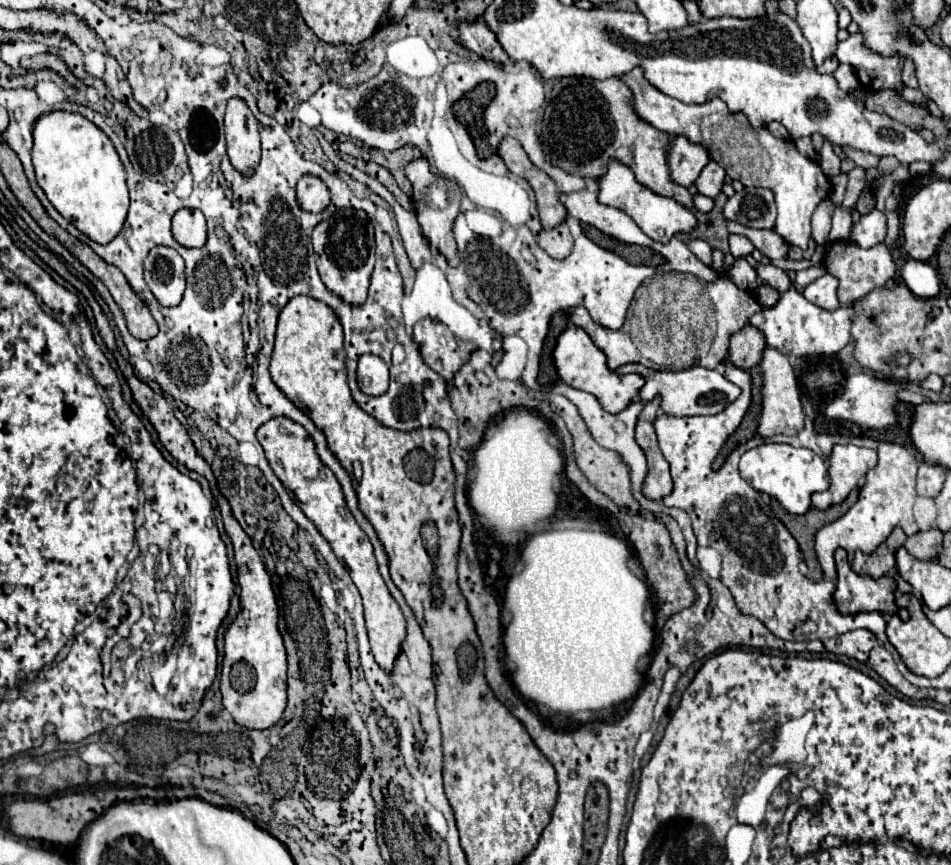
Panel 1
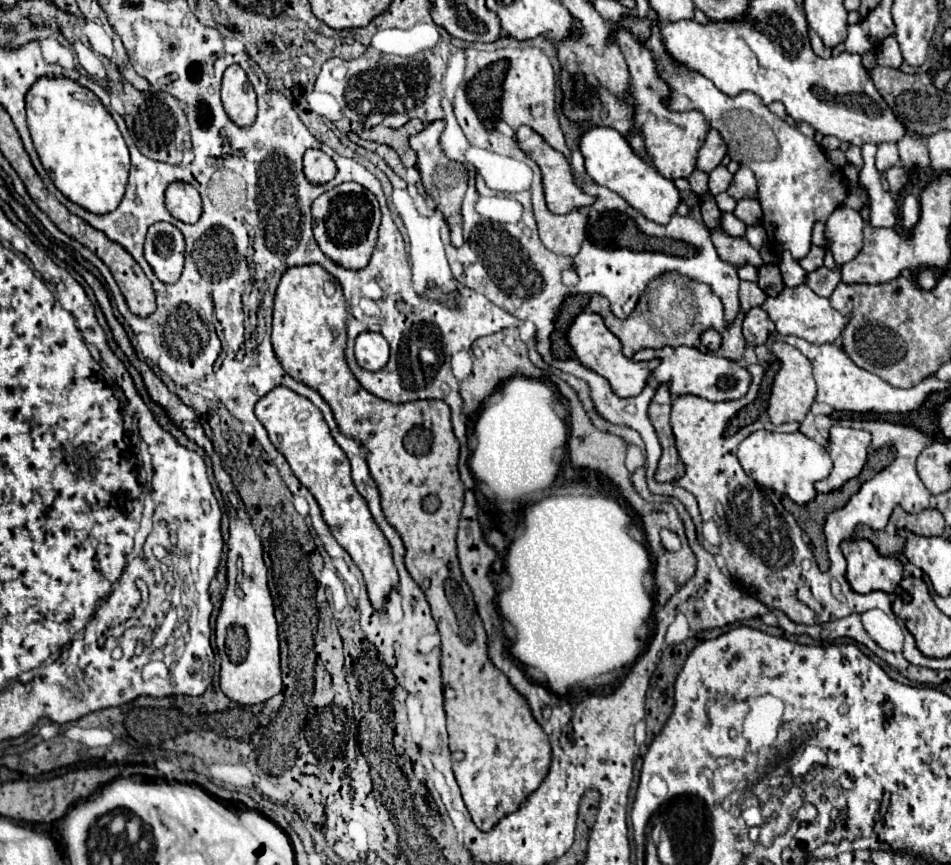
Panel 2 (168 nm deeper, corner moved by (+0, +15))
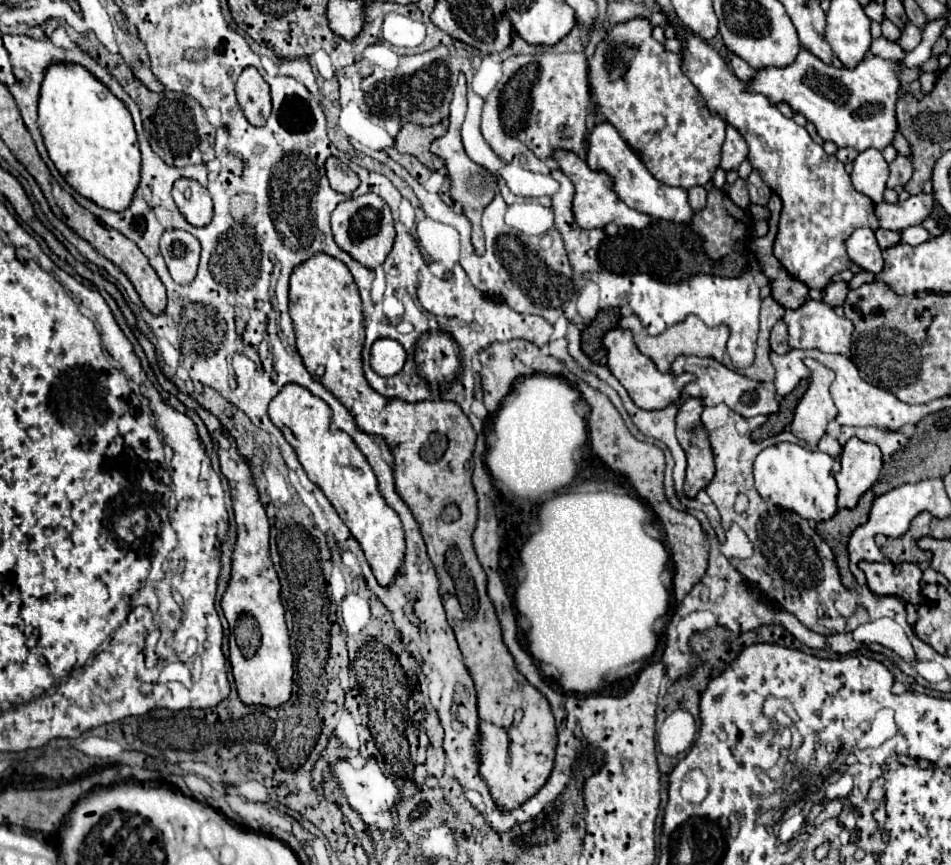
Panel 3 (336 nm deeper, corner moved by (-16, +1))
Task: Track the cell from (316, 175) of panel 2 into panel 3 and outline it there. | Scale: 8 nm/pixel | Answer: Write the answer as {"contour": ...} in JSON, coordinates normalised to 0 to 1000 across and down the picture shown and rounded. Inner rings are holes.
{"contour":[[[347,180],[343,185],[343,203],[345,203],[345,210],[347,210],[349,220],[360,222],[360,224],[368,224],[379,213],[376,203],[362,187],[358,187],[351,180]]]}

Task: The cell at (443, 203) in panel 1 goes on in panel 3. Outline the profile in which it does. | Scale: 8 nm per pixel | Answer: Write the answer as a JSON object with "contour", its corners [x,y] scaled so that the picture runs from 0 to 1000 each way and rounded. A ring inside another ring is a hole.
{"contour":[[[484,86],[482,97],[477,102],[477,116],[473,120],[473,136],[471,136],[473,146],[471,146],[471,153],[465,160],[454,164],[452,176],[467,185],[469,201],[471,201],[471,208],[473,208],[473,227],[475,227],[475,231],[479,236],[486,236],[486,245],[490,247],[490,252],[496,259],[496,284],[498,284],[498,291],[501,294],[509,294],[509,271],[507,271],[507,264],[505,264],[505,250],[507,250],[507,243],[517,234],[517,229],[522,224],[522,203],[517,199],[509,197],[507,192],[498,190],[490,180],[486,162],[484,162],[484,146],[488,141],[488,132],[490,132],[490,92],[488,92],[488,86]]]}

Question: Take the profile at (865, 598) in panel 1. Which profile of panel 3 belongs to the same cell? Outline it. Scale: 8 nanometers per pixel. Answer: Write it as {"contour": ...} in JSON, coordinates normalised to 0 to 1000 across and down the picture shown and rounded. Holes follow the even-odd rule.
{"contour":[[[904,650],[904,659],[913,668],[913,680],[921,689],[944,689],[955,698],[970,696],[967,671],[970,659],[963,652],[936,652],[936,650]]]}

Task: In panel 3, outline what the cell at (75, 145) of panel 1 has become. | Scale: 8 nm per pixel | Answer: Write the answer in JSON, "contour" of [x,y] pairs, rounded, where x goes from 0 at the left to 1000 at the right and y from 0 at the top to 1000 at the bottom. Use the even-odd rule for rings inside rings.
{"contour":[[[59,74],[48,81],[40,143],[53,185],[67,208],[88,229],[116,245],[128,245],[139,236],[147,213],[147,171],[132,123],[82,74]]]}

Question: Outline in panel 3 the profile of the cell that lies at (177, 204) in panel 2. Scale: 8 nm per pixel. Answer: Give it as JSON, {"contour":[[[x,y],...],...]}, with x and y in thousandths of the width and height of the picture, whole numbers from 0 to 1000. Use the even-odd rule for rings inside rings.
{"contour":[[[189,206],[183,213],[181,227],[183,227],[183,234],[185,234],[189,247],[202,261],[212,264],[212,261],[219,261],[223,257],[223,250],[225,250],[223,229],[219,227],[219,220],[212,217],[206,208]]]}

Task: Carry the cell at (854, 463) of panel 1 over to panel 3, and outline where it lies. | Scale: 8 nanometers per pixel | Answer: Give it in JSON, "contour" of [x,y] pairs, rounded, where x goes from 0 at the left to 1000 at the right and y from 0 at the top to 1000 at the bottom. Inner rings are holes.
{"contour":[[[894,506],[885,520],[885,543],[879,548],[881,587],[898,587],[904,573],[917,564],[927,543],[927,523],[921,513]]]}

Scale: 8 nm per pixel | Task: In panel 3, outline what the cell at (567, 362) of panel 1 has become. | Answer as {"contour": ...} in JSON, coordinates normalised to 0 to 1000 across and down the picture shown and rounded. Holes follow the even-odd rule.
{"contour":[[[644,379],[633,391],[633,400],[637,402],[637,409],[639,409],[639,425],[641,425],[641,430],[660,451],[662,460],[667,462],[667,467],[671,472],[675,472],[675,474],[694,474],[694,472],[698,472],[698,469],[702,469],[702,467],[713,462],[715,451],[709,446],[709,435],[690,428],[686,416],[681,412],[677,412],[669,402],[669,398],[665,395],[665,384],[662,382]]]}

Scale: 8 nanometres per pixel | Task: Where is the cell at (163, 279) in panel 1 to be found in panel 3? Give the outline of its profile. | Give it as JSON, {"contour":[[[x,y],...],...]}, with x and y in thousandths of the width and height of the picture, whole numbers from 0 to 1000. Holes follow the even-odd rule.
{"contour":[[[175,266],[168,277],[168,289],[183,326],[200,328],[206,321],[210,280],[202,271],[191,266]]]}

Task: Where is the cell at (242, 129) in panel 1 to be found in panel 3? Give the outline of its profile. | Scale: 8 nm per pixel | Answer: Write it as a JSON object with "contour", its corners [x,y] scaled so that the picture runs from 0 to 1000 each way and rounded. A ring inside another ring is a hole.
{"contour":[[[259,79],[250,95],[248,95],[248,113],[250,120],[259,134],[259,139],[265,146],[278,146],[286,120],[284,120],[284,99],[280,97],[280,92],[273,88],[273,83],[269,79]]]}

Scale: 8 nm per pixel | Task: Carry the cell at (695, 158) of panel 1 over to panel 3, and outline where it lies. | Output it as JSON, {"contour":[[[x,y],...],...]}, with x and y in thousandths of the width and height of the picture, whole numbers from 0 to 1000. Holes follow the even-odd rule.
{"contour":[[[677,21],[658,23],[641,32],[631,49],[625,51],[618,65],[618,92],[631,127],[639,141],[652,150],[652,157],[673,178],[677,192],[686,203],[702,215],[728,217],[740,215],[749,208],[757,190],[757,171],[761,164],[763,141],[742,125],[740,113],[730,97],[715,81],[715,62],[702,60],[692,46],[686,44],[686,30]]]}

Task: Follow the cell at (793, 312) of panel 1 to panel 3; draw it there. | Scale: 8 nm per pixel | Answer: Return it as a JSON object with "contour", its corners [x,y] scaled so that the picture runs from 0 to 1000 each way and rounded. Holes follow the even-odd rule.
{"contour":[[[850,345],[841,356],[837,358],[826,358],[824,363],[824,372],[829,377],[829,398],[833,402],[858,402],[862,407],[871,407],[871,409],[894,409],[894,398],[896,398],[896,384],[898,384],[898,375],[887,368],[881,365],[873,354],[869,354],[866,349],[854,347]]]}

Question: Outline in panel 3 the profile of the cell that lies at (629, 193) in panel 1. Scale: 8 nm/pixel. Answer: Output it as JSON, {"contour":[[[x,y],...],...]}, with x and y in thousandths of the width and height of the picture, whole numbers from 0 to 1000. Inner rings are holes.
{"contour":[[[635,141],[623,150],[618,160],[618,192],[627,199],[637,199],[644,206],[644,217],[658,238],[700,257],[726,259],[730,245],[723,236],[723,222],[719,217],[707,217],[692,210],[671,185],[671,180],[662,173],[662,169],[656,164],[656,160],[644,143]]]}

